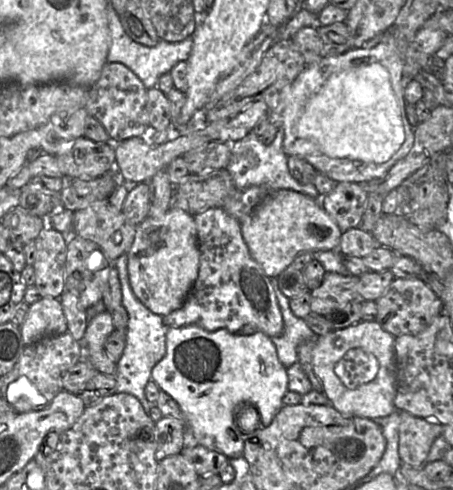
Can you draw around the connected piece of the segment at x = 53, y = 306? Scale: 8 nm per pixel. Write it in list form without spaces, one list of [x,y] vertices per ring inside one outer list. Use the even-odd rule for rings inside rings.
[[[45,297],[30,305],[20,332],[25,346],[46,336],[67,332],[67,321],[60,300]]]

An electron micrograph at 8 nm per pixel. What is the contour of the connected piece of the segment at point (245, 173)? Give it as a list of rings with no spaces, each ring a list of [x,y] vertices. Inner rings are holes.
[[[278,127],[273,142],[270,145],[263,144],[253,133],[248,133],[243,139],[231,144],[230,161],[226,170],[231,175],[234,186],[238,190],[244,190],[250,186],[265,186],[271,191],[292,190],[314,199],[319,196],[314,184],[300,184],[289,173],[287,158],[283,151],[284,129]]]

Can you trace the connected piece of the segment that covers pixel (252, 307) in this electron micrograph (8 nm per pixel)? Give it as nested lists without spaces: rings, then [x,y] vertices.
[[[211,208],[194,215],[197,229],[198,249],[200,254],[197,279],[189,292],[183,306],[170,314],[163,316],[162,321],[168,328],[197,325],[207,331],[226,329],[236,333],[247,324],[257,327],[268,337],[282,334],[284,323],[270,278],[262,267],[251,257],[243,239],[241,223],[228,215],[222,208]]]

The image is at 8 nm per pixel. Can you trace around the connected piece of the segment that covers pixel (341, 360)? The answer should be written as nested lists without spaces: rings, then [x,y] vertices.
[[[375,320],[360,321],[347,328],[317,336],[312,352],[312,366],[331,406],[339,412],[369,419],[388,416],[396,409],[394,406],[396,395],[394,341],[395,337],[386,332]]]

